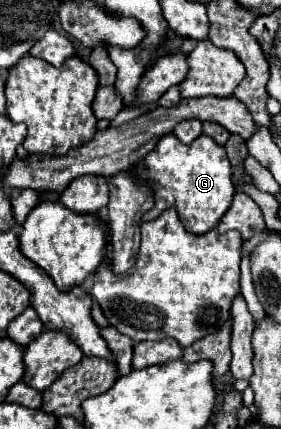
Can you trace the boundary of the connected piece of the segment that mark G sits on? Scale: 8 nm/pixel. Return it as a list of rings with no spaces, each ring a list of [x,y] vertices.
[[[173,134],[161,138],[157,146],[135,166],[135,172],[149,180],[155,192],[155,206],[143,216],[143,222],[153,222],[165,208],[175,208],[181,224],[191,234],[205,234],[217,226],[229,210],[235,188],[231,182],[231,164],[225,148],[201,134],[193,144],[179,142]]]

